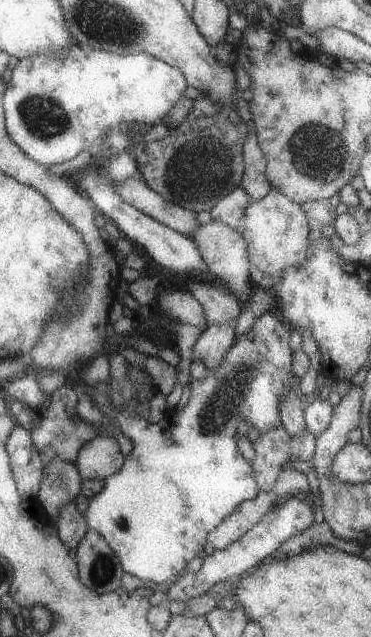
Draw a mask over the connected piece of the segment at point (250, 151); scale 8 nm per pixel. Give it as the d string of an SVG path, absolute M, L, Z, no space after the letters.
M250 130L243 140L243 175L240 186L247 192L252 201L264 198L272 188L266 178L267 160L259 145L257 132Z

